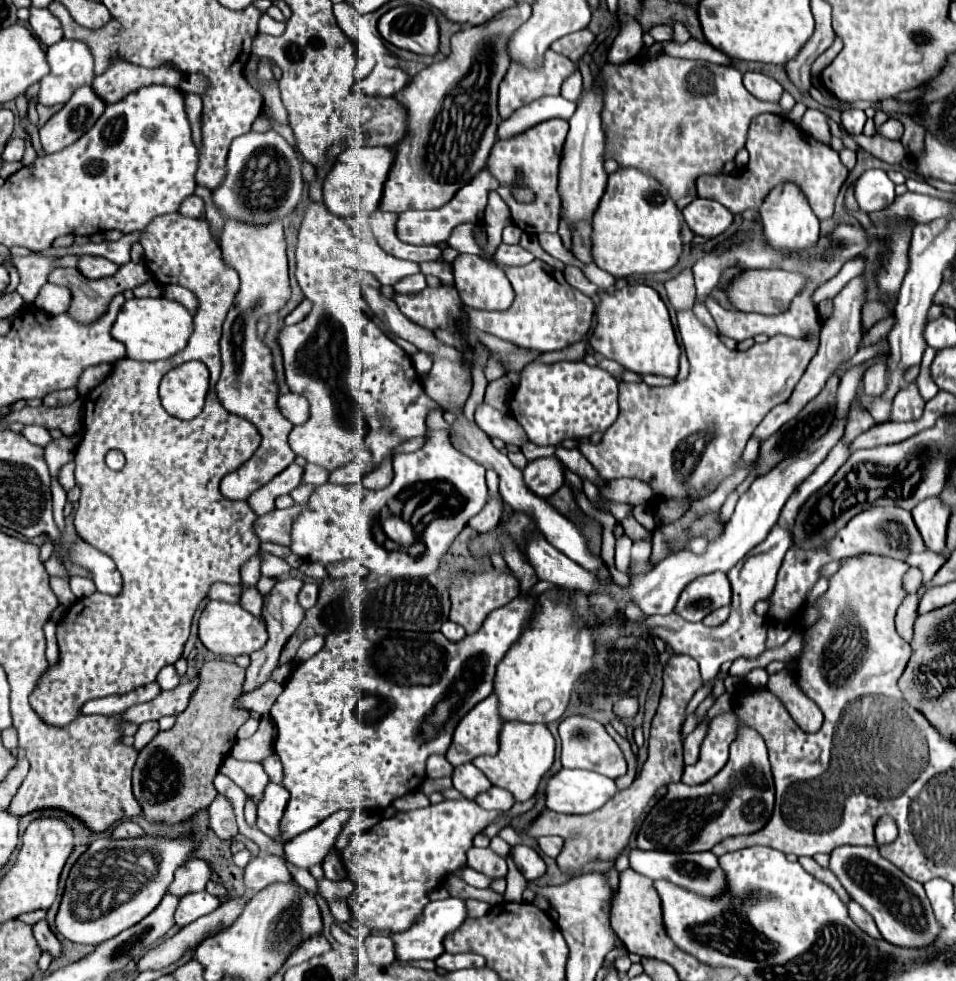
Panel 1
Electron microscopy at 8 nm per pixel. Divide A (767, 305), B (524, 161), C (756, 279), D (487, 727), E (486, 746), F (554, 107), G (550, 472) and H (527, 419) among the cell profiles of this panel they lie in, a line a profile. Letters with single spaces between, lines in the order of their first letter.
A C
B
D E
F
G
H

